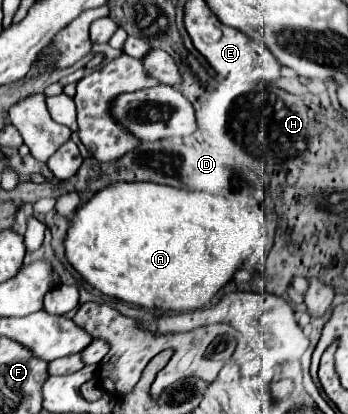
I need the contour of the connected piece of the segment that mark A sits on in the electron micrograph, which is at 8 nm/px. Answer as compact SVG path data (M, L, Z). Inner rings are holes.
M118 182L96 192L78 208L64 246L70 264L102 294L144 308L190 312L206 308L216 292L234 278L234 272L254 254L260 236L260 220L224 196L152 182Z

